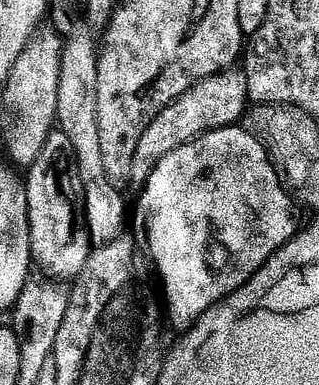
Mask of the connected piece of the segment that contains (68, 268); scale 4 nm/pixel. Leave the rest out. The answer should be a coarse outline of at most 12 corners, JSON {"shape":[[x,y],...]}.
{"shape":[[51,133],[24,184],[30,251],[81,273],[91,233],[72,139]]}

